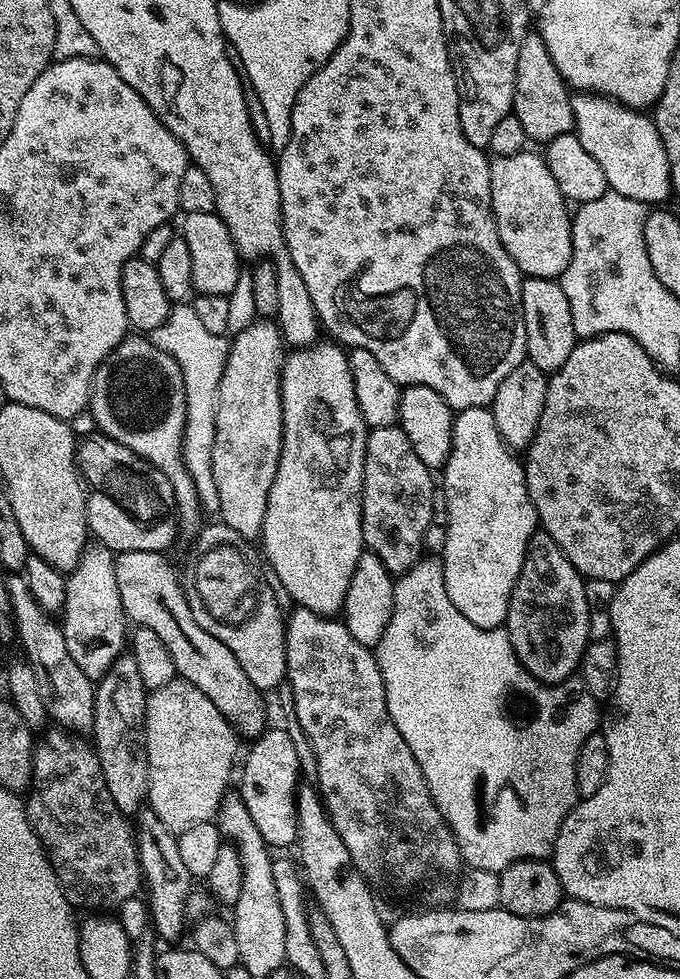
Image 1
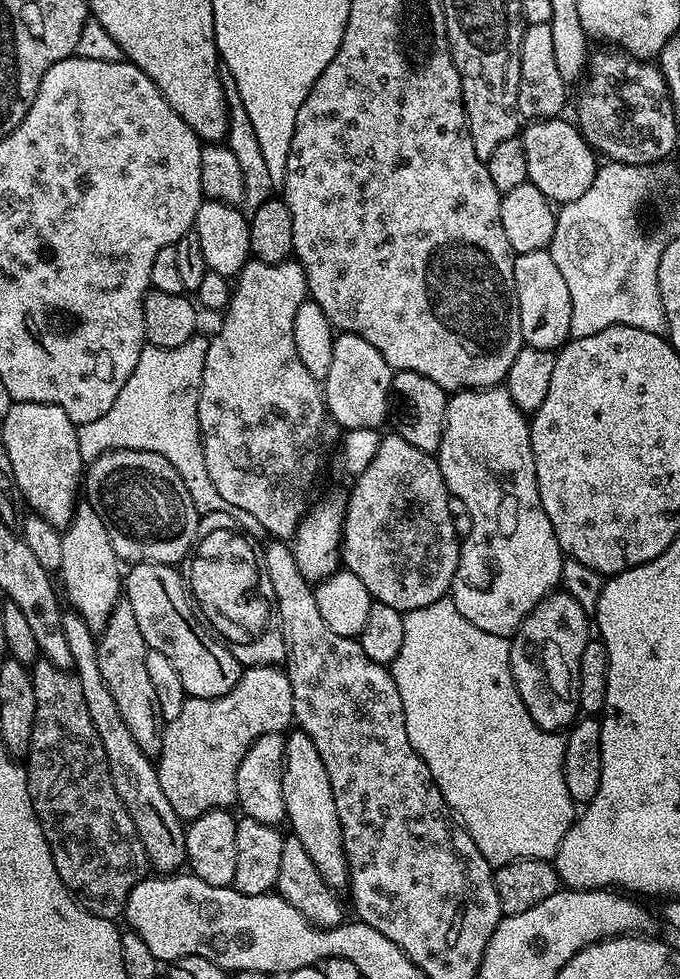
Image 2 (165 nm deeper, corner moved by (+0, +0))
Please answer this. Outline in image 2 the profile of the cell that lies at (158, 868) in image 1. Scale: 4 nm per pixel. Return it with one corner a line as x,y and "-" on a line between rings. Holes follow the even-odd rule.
75,610
64,612
62,631
66,633
66,643
70,646
70,658
78,678
78,686
82,686
82,698
86,698
86,710
90,710
90,722
94,722
94,730
98,730
98,738
102,738
102,750
106,750
114,790
118,798
122,798
122,806
126,806
126,814
130,814
130,822
134,822
138,830
147,863
151,867
153,864
157,873
175,873
186,864
185,821
180,819
174,806
170,806
158,782
153,757
145,754
138,742
134,742
134,734
130,734
129,727
122,720
122,713
118,711
118,706
110,695
110,686
106,686
106,678
102,678
102,670
98,670
97,633
90,626
86,626
80,613

